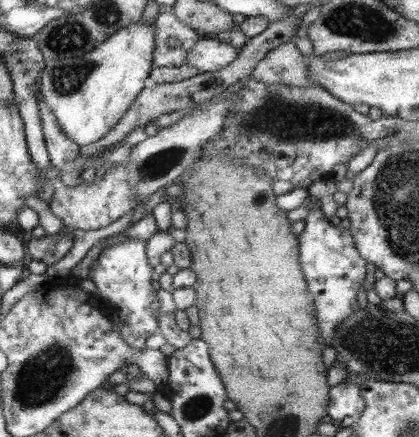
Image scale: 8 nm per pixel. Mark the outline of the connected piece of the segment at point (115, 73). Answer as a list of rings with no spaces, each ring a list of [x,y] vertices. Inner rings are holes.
[[[141,18],[115,31],[115,34],[99,43],[91,52],[83,54],[82,58],[44,60],[44,68],[39,74],[40,94],[51,108],[53,117],[58,118],[58,124],[69,140],[73,140],[81,148],[93,142],[97,143],[118,125],[121,117],[130,110],[135,98],[144,90],[144,82],[155,66],[152,62],[152,50],[155,50],[155,21],[147,23]]]

